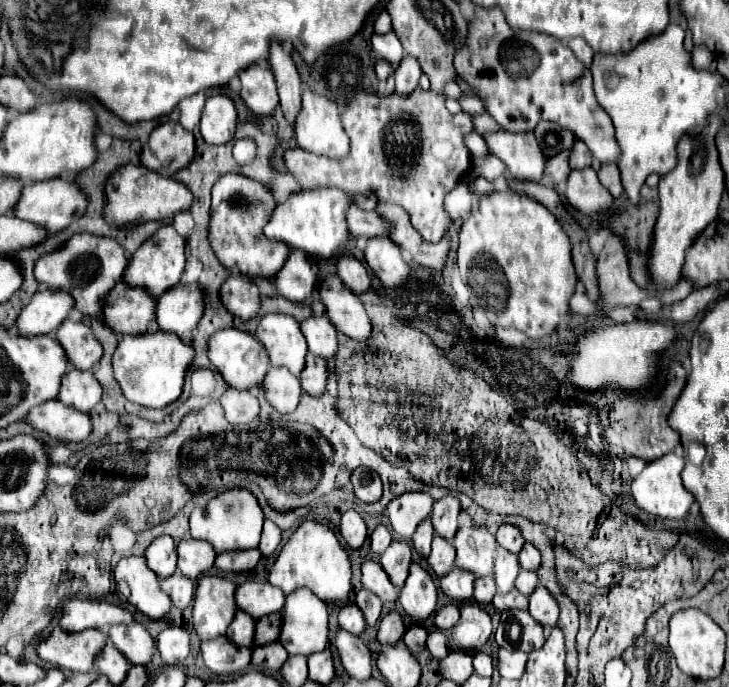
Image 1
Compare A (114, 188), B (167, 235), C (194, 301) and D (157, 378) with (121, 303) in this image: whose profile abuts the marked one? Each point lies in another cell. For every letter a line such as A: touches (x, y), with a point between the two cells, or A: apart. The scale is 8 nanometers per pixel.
A: apart
B: touches (142, 286)
C: touches (156, 312)
D: touches (136, 333)

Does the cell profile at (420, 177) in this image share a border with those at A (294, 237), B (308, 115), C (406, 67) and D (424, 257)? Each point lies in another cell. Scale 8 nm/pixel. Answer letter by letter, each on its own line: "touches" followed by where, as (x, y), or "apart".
A: touches (343, 191)
B: touches (326, 155)
C: touches (406, 93)
D: touches (411, 221)

